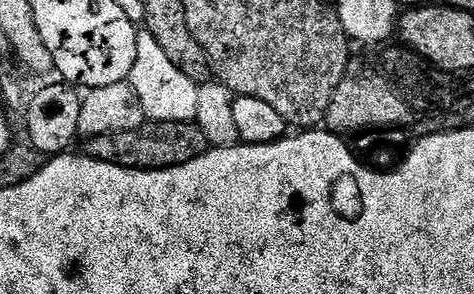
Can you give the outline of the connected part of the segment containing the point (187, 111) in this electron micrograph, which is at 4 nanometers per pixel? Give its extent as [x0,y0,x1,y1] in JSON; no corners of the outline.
[130,30,198,122]

